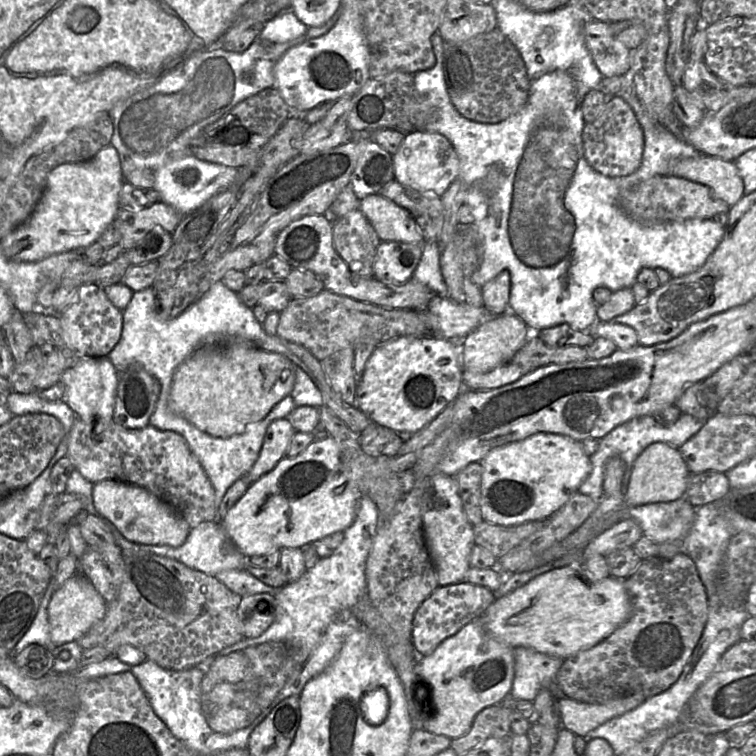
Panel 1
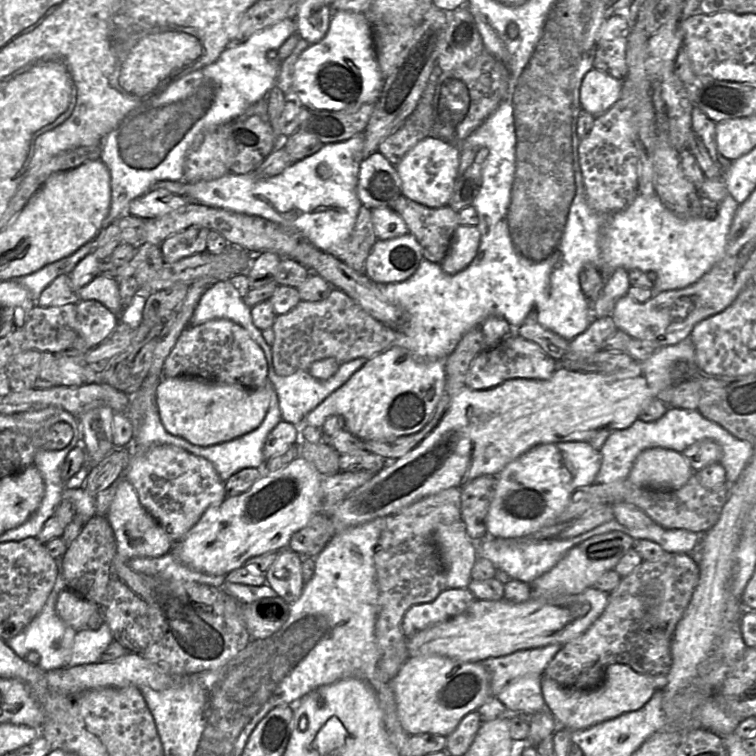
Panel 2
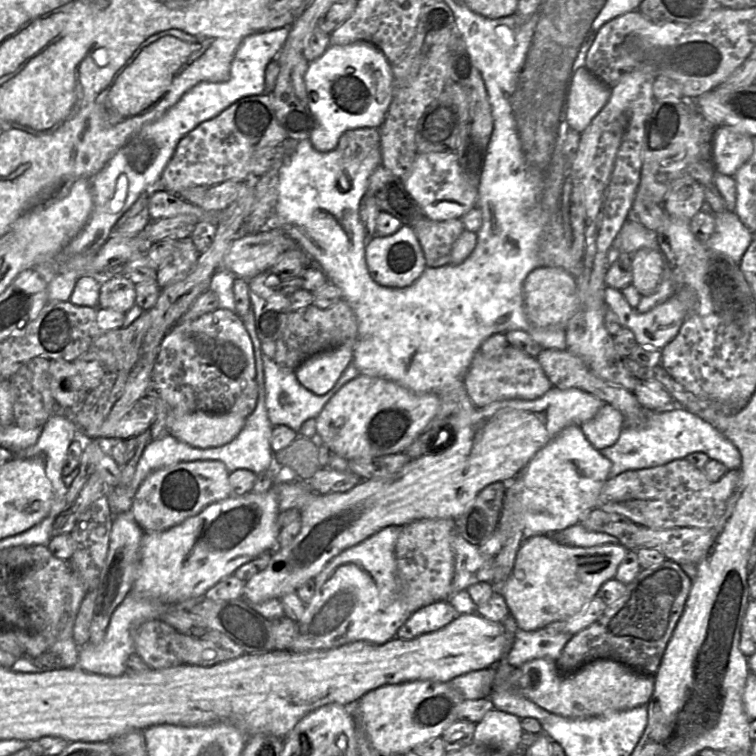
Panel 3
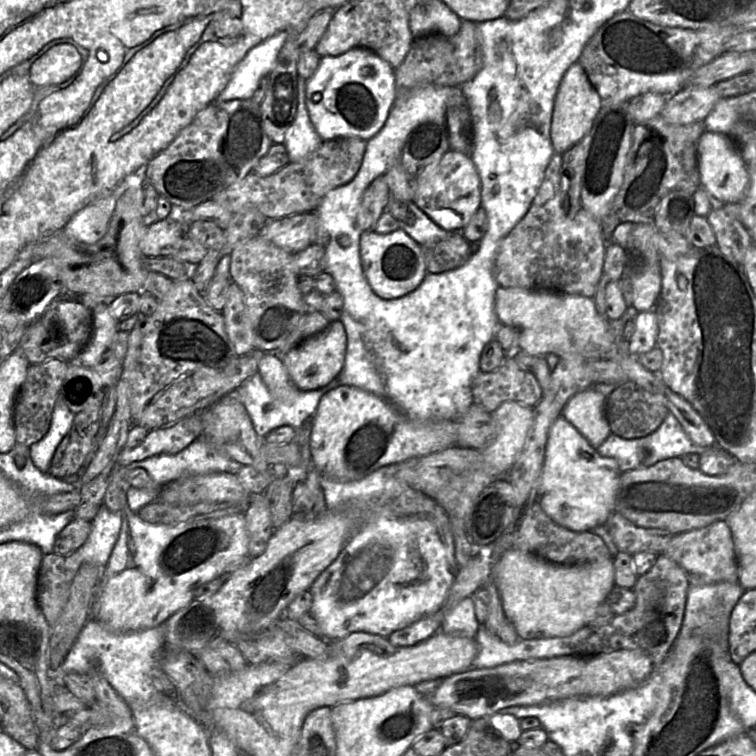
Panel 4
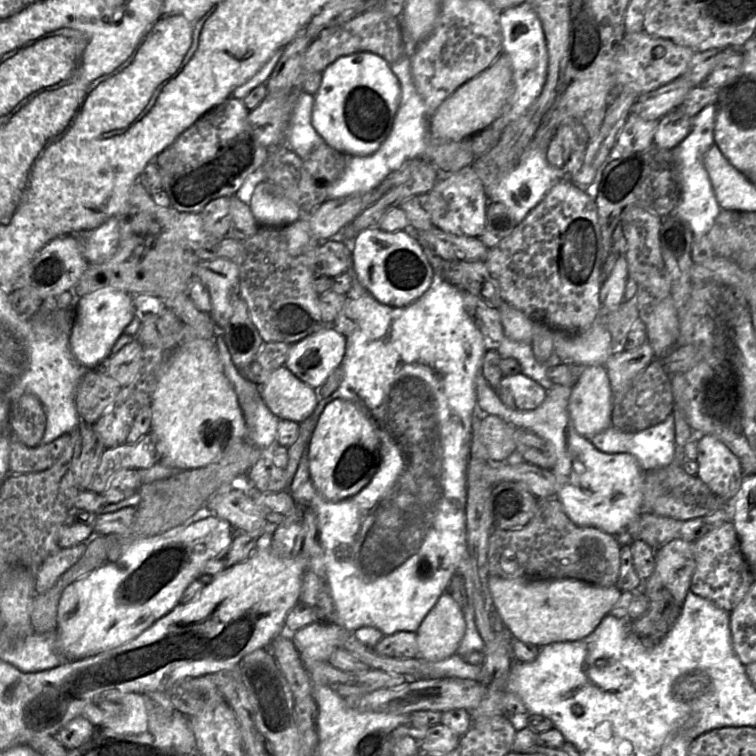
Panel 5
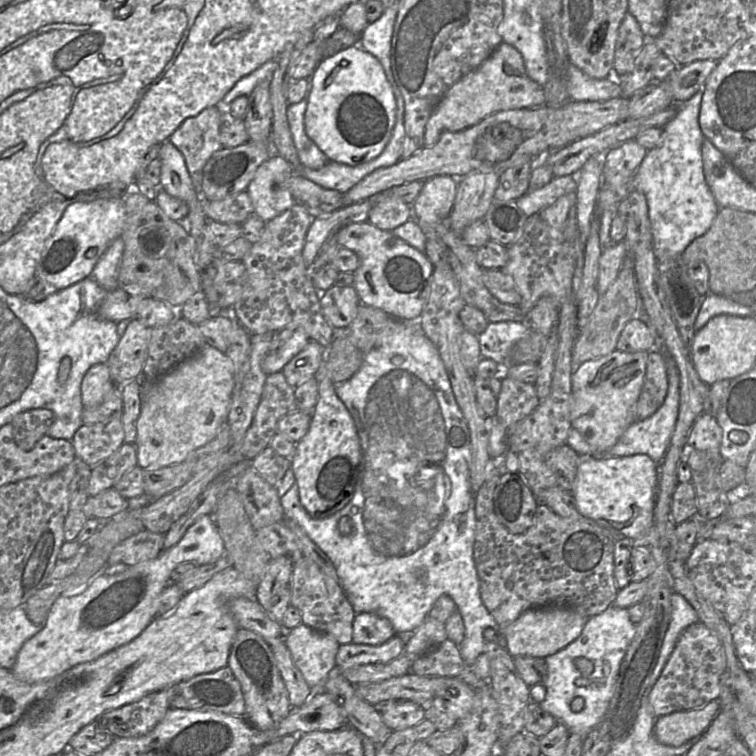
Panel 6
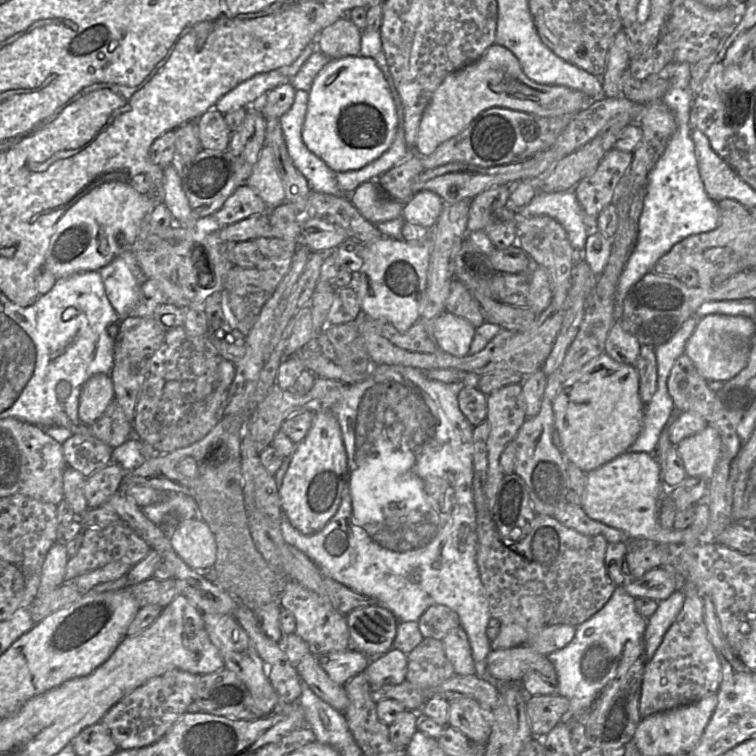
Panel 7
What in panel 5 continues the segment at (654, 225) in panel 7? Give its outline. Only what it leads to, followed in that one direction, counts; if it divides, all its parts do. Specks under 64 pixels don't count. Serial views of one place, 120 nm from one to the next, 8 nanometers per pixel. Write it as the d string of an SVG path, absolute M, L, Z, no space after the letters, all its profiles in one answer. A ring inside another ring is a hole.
M708 105L692 117L690 133L672 149L674 168L680 187L680 198L672 214L685 220L691 227L694 237L707 235L722 211L719 206L707 170L704 166L704 156L707 150L715 144L714 127L716 106Z

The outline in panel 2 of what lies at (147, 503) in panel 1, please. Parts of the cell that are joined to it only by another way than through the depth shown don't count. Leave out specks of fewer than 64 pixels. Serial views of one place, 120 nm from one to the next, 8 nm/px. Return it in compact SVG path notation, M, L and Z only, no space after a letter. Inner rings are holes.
M126 479L119 482L106 516L113 530L116 553L127 562L139 557L165 556L175 545L162 526L141 505L136 490Z

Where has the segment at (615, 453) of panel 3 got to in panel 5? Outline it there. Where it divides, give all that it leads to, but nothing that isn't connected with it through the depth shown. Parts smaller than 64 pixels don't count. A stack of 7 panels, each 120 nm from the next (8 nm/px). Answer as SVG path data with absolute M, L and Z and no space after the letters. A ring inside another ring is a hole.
M674 414L637 433L623 432L611 425L589 441L605 453L631 454L643 471L665 467L672 463L675 453Z

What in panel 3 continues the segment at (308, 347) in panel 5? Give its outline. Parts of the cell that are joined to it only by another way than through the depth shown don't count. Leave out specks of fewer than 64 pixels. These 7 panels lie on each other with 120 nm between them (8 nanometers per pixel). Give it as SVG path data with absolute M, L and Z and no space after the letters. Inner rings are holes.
M344 343L304 360L295 370L299 383L316 395L327 393L338 381L353 357L353 344Z

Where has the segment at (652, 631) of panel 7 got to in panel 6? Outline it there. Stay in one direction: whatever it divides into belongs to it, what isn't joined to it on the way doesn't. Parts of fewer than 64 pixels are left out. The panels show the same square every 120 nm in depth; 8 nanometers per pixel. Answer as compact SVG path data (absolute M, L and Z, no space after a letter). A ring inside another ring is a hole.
M674 592L671 596L672 616L660 651L658 662L652 675L660 677L682 632L690 625L700 621L697 612L680 594Z

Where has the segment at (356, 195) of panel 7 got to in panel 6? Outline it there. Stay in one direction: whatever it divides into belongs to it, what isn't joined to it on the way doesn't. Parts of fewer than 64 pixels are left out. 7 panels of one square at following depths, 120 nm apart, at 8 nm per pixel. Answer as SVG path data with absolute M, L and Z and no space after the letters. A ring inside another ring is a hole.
M378 193L368 199L371 199L372 207L367 222L382 230L392 231L412 218L411 205L398 197Z

